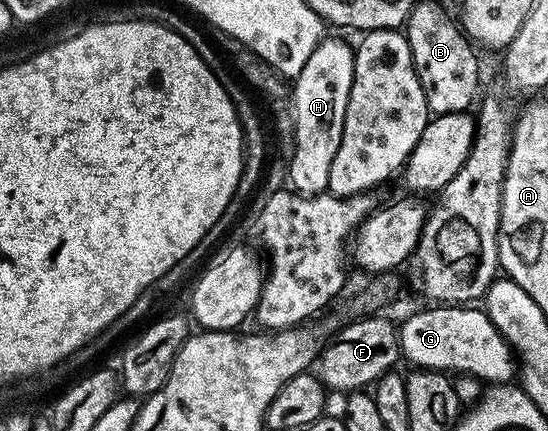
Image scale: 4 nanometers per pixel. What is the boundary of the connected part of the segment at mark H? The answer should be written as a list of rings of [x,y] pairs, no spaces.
[[[323,36],[322,42],[308,55],[308,63],[292,81],[295,119],[295,154],[288,160],[293,192],[303,195],[325,193],[330,188],[332,159],[340,151],[348,95],[352,91],[355,50],[338,37]]]

